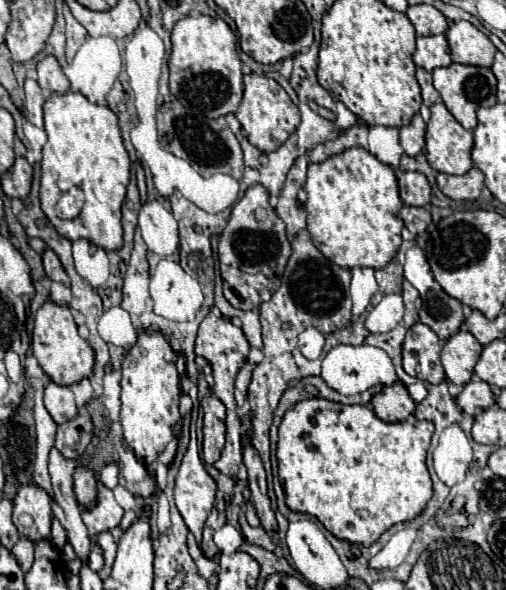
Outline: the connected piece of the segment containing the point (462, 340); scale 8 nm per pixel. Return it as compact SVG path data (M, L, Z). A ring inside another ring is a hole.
M460 329L456 335L452 335L440 353L446 379L454 385L466 385L474 375L474 365L480 359L480 353L482 345L470 331Z

